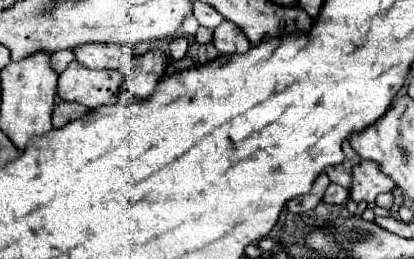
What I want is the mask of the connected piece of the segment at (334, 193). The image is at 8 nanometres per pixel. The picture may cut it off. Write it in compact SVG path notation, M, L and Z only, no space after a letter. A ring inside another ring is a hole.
M331 184L327 190L325 190L325 196L323 196L323 202L327 204L345 204L349 198L347 190L343 186L337 186L337 184Z

